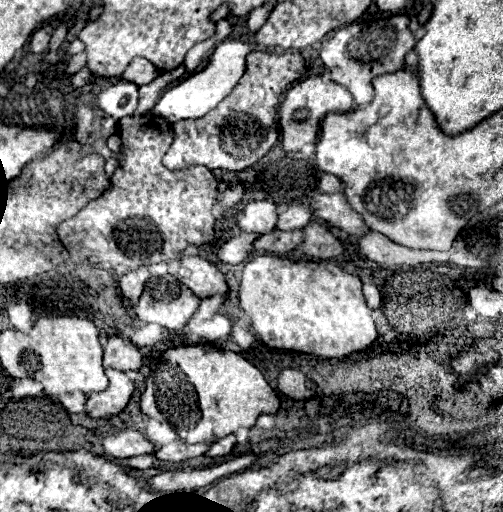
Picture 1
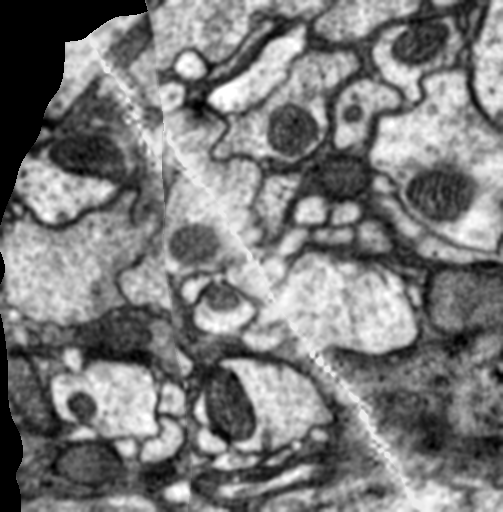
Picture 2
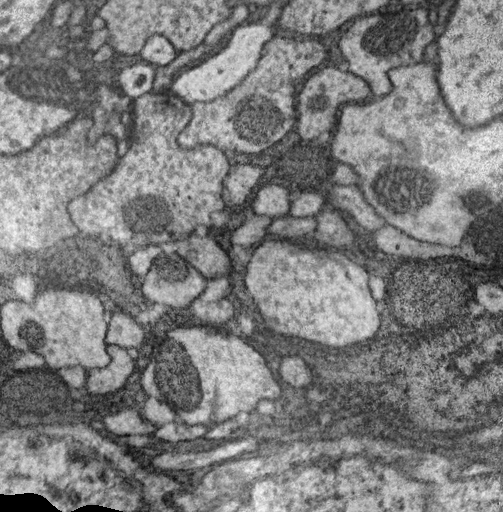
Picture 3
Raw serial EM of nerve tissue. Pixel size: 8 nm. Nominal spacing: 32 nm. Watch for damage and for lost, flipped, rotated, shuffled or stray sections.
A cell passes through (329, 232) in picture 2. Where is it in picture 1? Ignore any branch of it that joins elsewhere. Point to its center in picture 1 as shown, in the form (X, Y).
(280, 243)

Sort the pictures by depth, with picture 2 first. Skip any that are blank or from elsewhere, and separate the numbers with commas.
2, 3, 1

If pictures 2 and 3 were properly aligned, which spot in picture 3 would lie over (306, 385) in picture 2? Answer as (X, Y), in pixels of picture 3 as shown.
(253, 358)

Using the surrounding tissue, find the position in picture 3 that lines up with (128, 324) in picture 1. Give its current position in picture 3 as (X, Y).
(133, 302)

